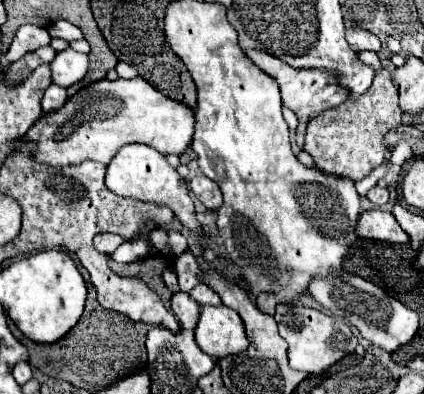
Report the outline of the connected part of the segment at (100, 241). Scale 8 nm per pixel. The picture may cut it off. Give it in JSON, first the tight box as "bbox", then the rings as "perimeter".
{"bbox":[94,234,124,254],"perimeter":[[[98,234],[94,238],[94,246],[102,254],[112,254],[122,242],[124,242],[124,238],[122,236],[114,236],[114,234]]]}

